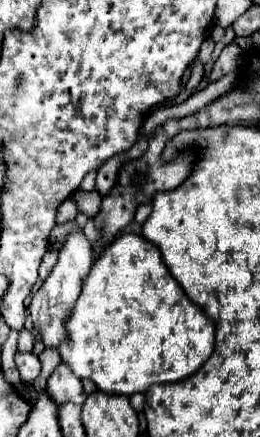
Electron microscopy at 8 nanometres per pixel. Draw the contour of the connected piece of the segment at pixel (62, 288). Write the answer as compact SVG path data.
M73 232L63 244L55 268L51 270L51 274L47 276L47 280L43 282L39 292L33 296L33 302L29 306L29 314L33 318L33 324L39 328L41 336L43 336L45 348L59 346L59 342L67 336L65 320L71 314L71 306L75 304L75 298L79 296L83 278L87 276L87 270L91 268L91 264L93 264L93 252L91 252L89 240L85 238L83 232Z

